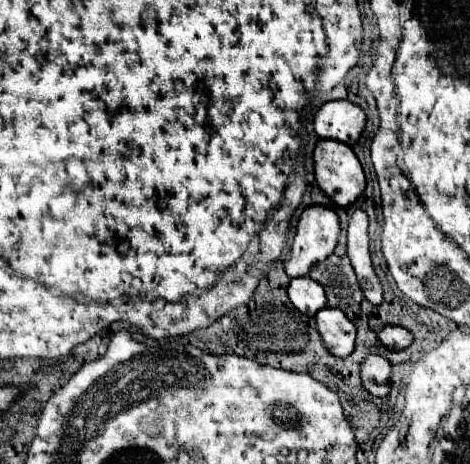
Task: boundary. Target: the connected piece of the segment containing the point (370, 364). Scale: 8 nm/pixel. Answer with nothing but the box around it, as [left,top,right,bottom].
[360,355,390,397]

